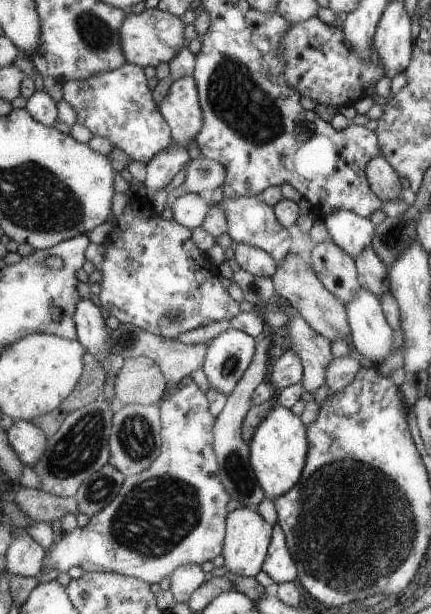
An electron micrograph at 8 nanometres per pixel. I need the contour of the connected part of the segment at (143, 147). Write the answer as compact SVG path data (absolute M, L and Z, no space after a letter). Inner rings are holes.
M124 62L114 70L96 74L87 82L64 82L61 90L62 99L76 112L76 123L85 126L92 135L106 138L112 149L126 154L130 161L146 164L155 154L167 149L172 138L167 121L156 110L142 69Z

